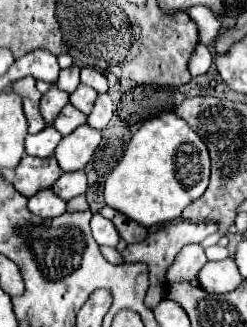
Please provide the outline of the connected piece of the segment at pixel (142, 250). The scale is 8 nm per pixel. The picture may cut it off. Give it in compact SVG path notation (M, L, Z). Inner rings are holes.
M172 222L168 224L166 228L154 232L154 234L148 234L146 240L138 242L138 244L130 244L124 248L122 252L122 258L124 262L146 262L150 266L150 288L146 293L146 306L152 310L156 308L168 294L168 282L166 282L166 270L168 266L174 262L176 254L186 246L186 244L200 244L206 236L214 234L218 230L218 226L214 222Z

